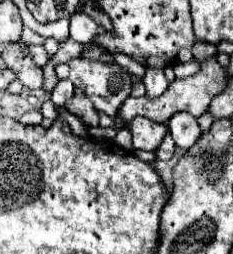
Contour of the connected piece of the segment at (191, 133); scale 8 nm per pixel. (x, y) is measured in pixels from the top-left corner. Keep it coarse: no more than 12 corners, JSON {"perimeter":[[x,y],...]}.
{"perimeter":[[175,113],[167,125],[175,145],[189,149],[201,135],[197,117]]}

